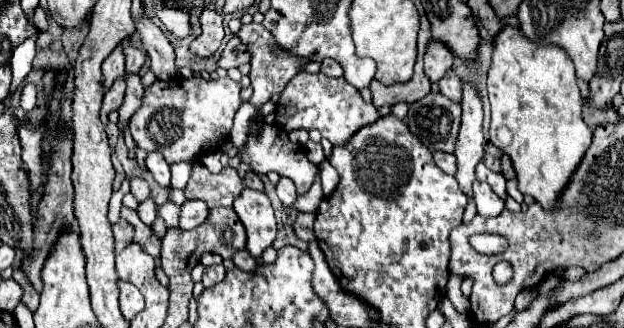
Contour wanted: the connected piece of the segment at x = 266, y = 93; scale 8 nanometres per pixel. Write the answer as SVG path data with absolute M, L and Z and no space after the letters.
M257 23L241 25L239 39L243 39L251 51L249 79L253 95L249 103L253 107L261 107L271 99L273 93L283 91L289 79L299 73L303 63L295 63L295 59L279 59L279 55L275 55L275 41L271 39L271 33Z

